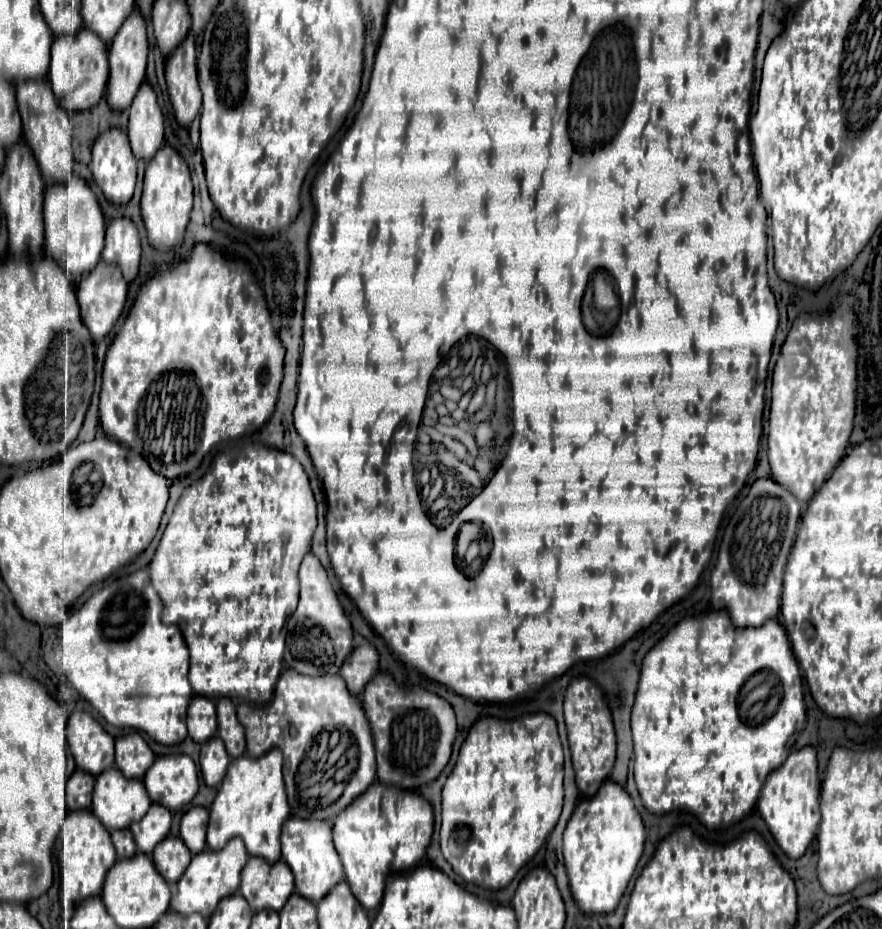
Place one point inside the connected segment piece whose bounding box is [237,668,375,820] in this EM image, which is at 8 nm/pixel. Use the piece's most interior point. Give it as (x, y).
(302, 706)

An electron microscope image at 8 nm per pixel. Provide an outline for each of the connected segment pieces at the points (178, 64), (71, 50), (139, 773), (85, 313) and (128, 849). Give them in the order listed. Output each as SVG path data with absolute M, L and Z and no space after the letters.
M189 34L185 42L167 58L165 78L175 118L179 126L187 128L201 110L201 90L197 84L193 34Z
M83 28L75 38L61 36L61 38L53 40L49 65L49 84L51 84L51 90L55 92L55 98L59 100L59 106L65 112L79 112L79 110L93 108L105 92L107 76L109 76L107 46L91 30Z
M131 732L123 738L117 738L115 766L123 772L123 776L143 780L143 772L151 768L153 760L155 760L155 754L147 746L147 742L141 738L141 734Z
M103 260L95 266L95 270L91 274L87 274L87 278L83 278L77 286L77 302L81 308L81 316L83 316L83 324L87 324L91 336L95 342L101 342L111 328L115 326L115 322L119 320L123 306L127 300L127 282L123 280L119 268L105 264Z
M125 828L125 830L115 830L111 832L111 838L113 838L113 844L115 844L115 850L117 850L117 858L123 860L123 858L131 858L137 854L137 846L135 846L135 840L131 836L131 832Z

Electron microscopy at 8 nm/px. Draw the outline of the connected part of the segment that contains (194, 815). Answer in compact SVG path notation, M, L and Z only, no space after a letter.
M191 808L181 818L181 840L191 850L191 854L199 854L205 850L205 832L207 832L207 810Z

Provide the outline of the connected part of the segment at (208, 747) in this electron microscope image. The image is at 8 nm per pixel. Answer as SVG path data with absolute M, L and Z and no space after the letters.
M211 738L201 744L201 774L207 786L217 786L229 766L229 754L221 738Z

